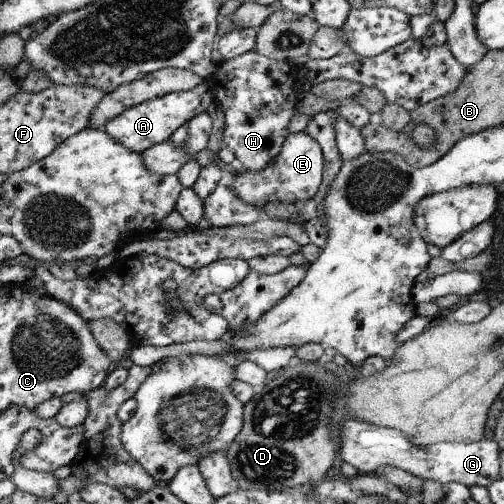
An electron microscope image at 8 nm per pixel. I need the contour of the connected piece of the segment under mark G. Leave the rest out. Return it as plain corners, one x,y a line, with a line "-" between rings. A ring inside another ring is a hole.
353,418
342,422
342,459
359,473
377,474
384,466
400,468
423,481
434,480
440,484
456,482
462,485
490,488
500,479
499,447
494,440
476,443
442,442
416,446
404,432
389,427
375,426

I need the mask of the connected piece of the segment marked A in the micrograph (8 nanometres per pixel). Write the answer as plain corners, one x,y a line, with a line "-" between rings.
204,79
202,84
198,84
192,90
182,90
165,96
158,96
124,110
120,116
112,118
103,131
108,132
114,140
121,141
122,144
133,149
134,152
144,154
151,147
167,142
178,128
189,123
196,116
202,115
202,112
207,112
208,107
213,102
210,87
207,80

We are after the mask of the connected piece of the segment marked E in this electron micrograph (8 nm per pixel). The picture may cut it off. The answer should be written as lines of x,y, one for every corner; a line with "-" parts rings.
294,132
289,134
281,154
268,168
262,168
260,172
245,171
234,175
232,192
238,194
242,202
246,200
246,204
258,210
263,210
272,200
299,206
318,192
318,188
324,184
324,173
324,154
321,152
321,145
308,132

